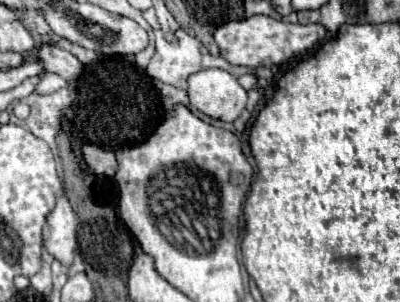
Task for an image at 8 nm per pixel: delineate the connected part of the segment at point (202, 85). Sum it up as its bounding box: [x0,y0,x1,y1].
[188,70,248,122]

